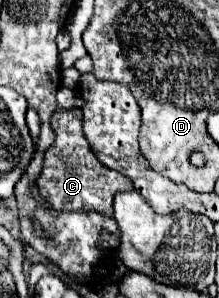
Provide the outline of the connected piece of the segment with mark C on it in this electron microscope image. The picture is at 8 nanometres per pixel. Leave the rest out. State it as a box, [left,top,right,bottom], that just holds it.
[36,108,134,216]

